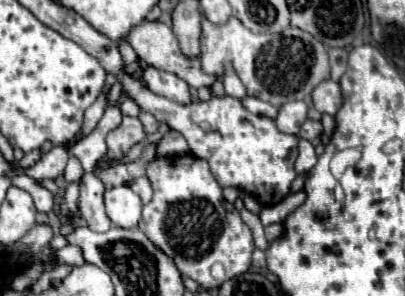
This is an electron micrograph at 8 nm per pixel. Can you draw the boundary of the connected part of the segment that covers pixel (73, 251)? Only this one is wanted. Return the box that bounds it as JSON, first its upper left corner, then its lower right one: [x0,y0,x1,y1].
[56,244,84,266]

